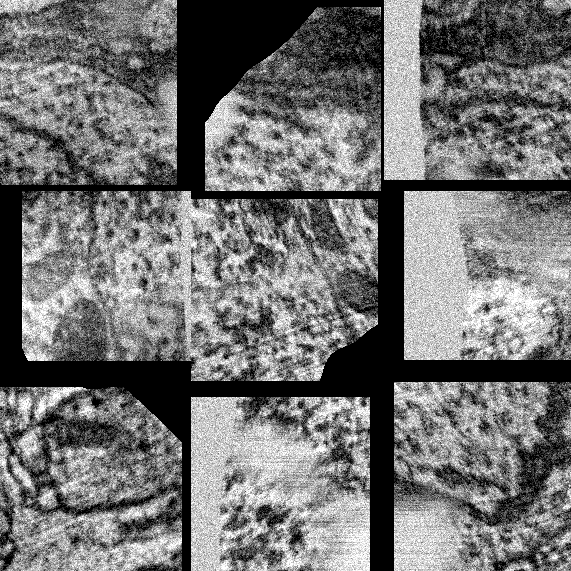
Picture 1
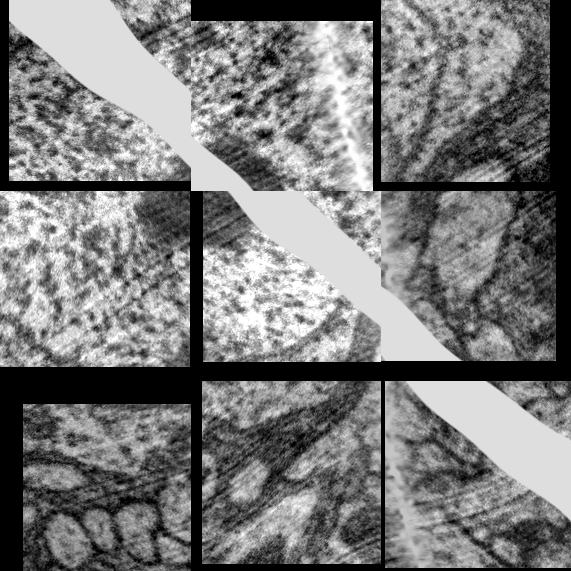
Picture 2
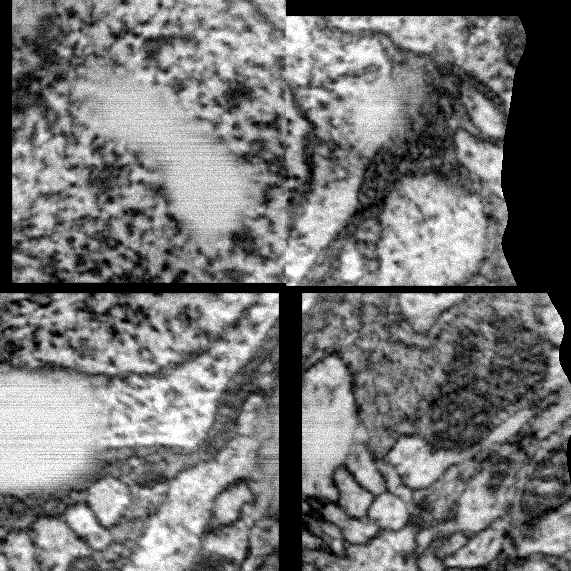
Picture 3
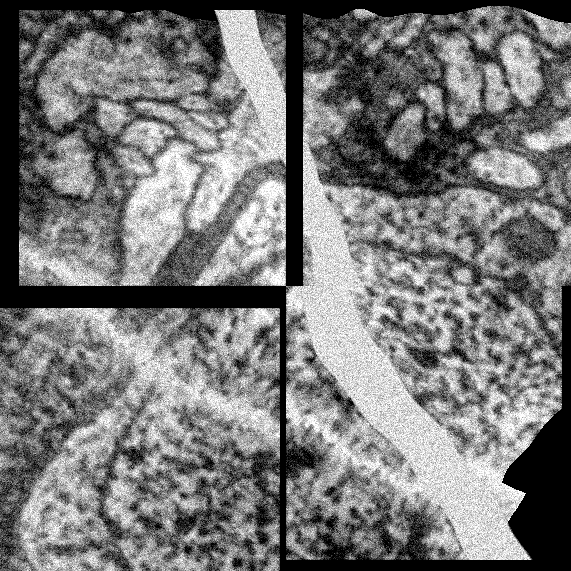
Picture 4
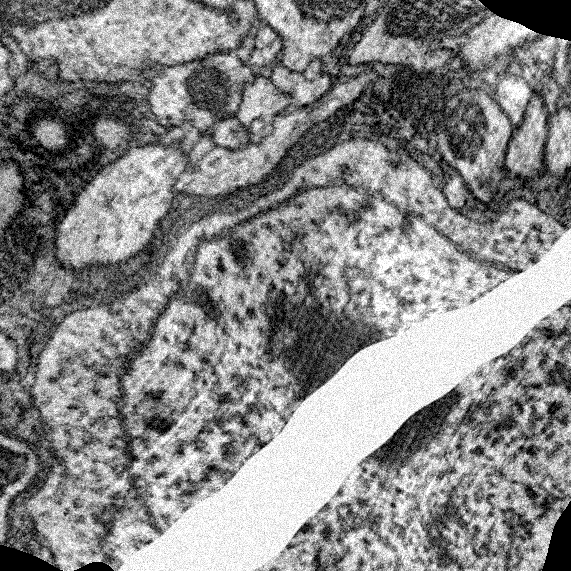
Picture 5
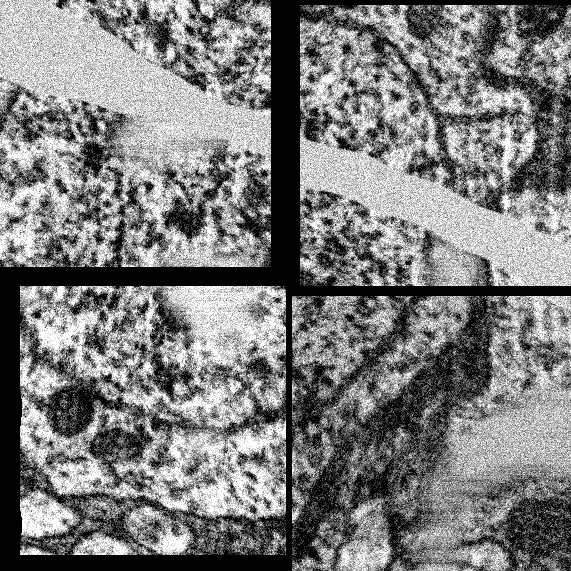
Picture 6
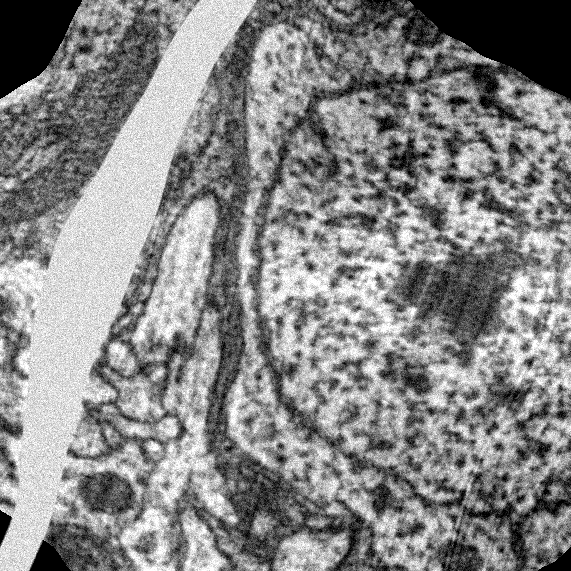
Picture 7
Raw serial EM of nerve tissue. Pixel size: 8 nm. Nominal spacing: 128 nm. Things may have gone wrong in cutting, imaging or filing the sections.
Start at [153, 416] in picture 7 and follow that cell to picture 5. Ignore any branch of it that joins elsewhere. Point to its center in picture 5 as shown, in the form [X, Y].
[261, 102]

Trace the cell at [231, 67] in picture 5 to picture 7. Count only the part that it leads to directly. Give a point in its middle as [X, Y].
[24, 287]

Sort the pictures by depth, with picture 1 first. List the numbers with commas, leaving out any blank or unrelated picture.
1, 6, 3, 4, 7, 2, 5

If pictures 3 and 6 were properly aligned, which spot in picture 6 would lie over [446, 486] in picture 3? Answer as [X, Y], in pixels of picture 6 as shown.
[530, 569]

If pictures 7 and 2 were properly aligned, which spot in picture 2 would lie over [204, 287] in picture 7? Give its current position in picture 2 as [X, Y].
[413, 259]

